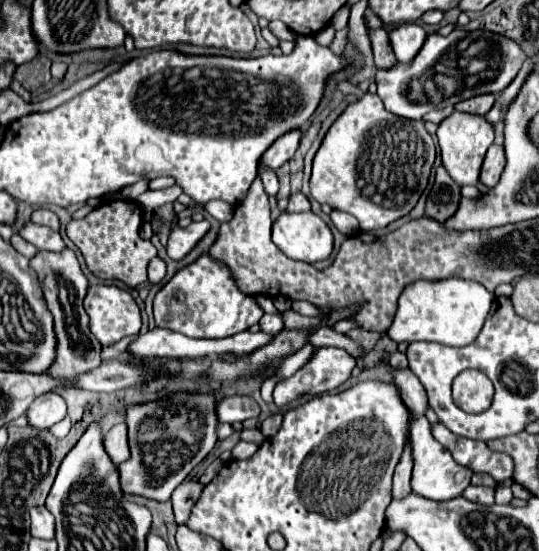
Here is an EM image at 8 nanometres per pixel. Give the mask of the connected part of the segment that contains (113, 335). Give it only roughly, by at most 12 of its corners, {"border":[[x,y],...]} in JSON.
{"border":[[89,286],[85,310],[101,346],[139,334],[139,306],[119,286]]}

